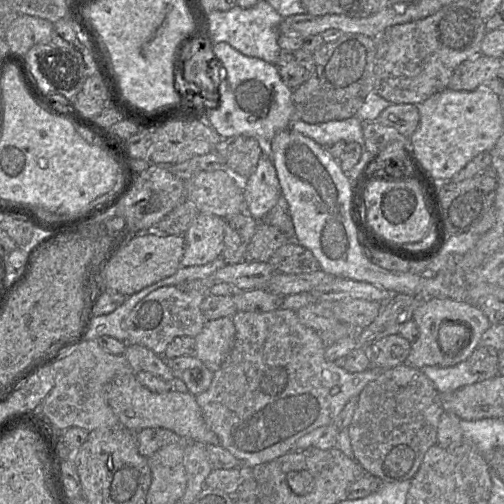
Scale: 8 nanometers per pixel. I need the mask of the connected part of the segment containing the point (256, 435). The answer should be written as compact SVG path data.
M279 308L265 313L236 312L232 316L232 320L236 331L232 349L220 368L214 372L214 377L208 390L197 395L196 401L201 409L206 424L218 436L219 445L227 449L240 461L244 471L249 471L258 465L268 463L285 455L292 450L299 438L311 431L319 427L333 425L346 403L350 399L358 397L364 387L371 381L377 379L381 372L384 371L370 367L363 372L349 373L343 368L336 366L334 362L327 361L324 357L327 346L321 339L320 334L303 325L298 319L296 312L293 310Z

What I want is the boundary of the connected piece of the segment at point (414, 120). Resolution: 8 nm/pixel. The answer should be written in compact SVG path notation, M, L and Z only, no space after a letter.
M391 104L379 114L376 121L383 126L395 128L404 137L410 138L419 125L420 115L417 105Z

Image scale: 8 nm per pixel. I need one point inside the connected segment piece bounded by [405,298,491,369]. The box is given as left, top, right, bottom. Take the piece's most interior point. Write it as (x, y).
(430, 313)

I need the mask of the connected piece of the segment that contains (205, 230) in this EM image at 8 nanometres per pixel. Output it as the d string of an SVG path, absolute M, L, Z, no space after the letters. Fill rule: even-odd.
M199 213L183 235L185 250L180 262L181 267L206 265L221 257L224 233L224 218Z

